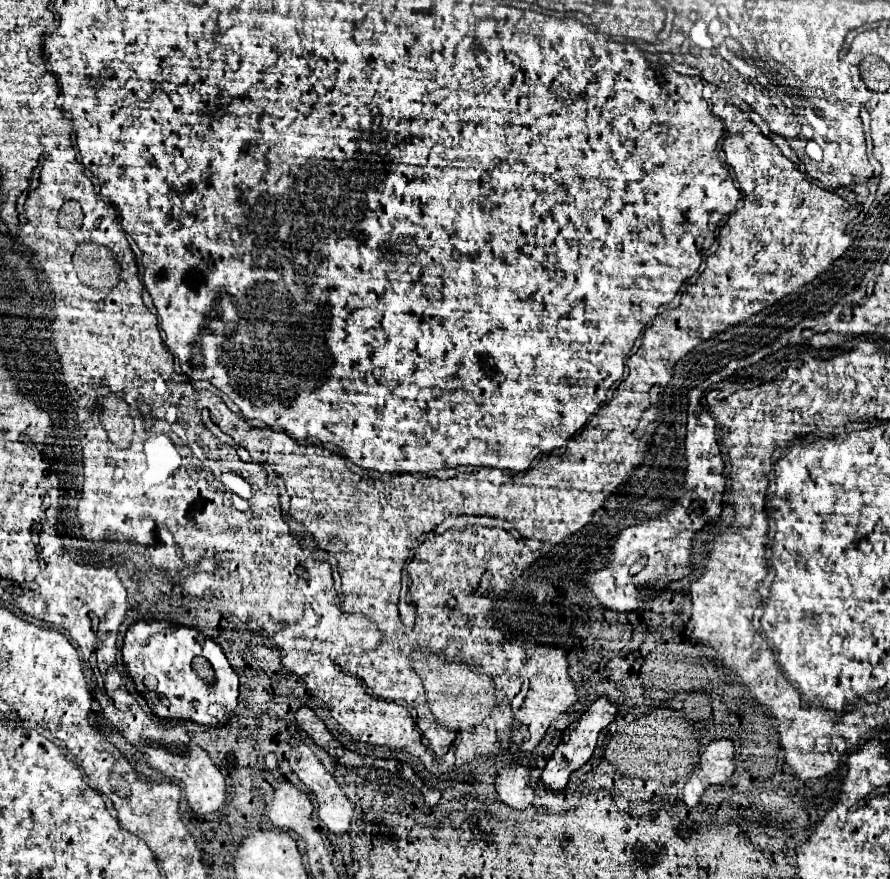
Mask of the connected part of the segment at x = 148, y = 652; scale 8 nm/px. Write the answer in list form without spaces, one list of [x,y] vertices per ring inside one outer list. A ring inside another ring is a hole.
[[[140,620],[128,628],[122,654],[126,670],[146,686],[146,700],[158,718],[184,718],[208,728],[220,728],[232,718],[238,706],[238,676],[222,648],[198,630],[164,620]],[[194,656],[216,658],[216,682],[212,686],[200,680],[192,670]]]

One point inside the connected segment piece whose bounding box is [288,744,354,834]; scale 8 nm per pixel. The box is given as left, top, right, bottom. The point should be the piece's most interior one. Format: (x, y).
(335, 811)

